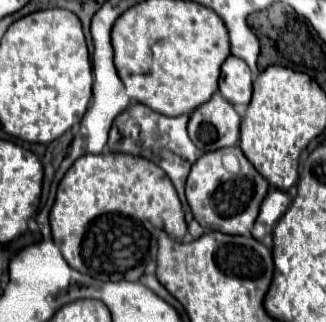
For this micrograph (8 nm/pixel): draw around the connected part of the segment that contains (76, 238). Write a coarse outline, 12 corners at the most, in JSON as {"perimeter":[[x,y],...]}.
{"perimeter":[[90,153],[62,177],[56,247],[100,281],[138,281],[186,221],[158,165]]}

